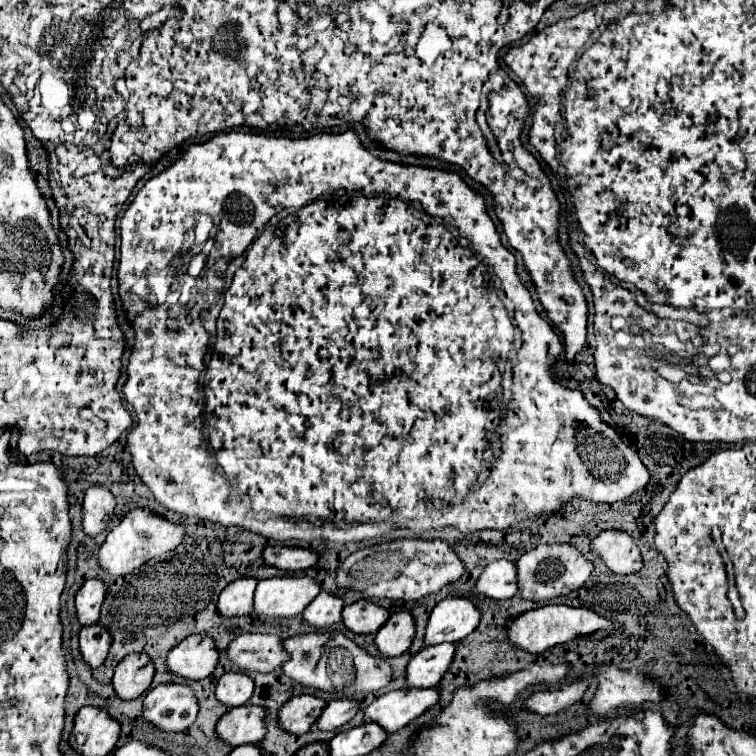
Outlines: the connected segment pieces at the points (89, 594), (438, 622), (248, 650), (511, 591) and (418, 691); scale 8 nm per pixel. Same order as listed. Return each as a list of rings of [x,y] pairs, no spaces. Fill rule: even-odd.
[[[93,578],[93,580],[87,580],[77,596],[75,596],[75,608],[77,608],[77,620],[81,626],[91,626],[95,622],[99,622],[99,608],[103,604],[103,598],[105,598],[105,590],[107,586]]]
[[[465,598],[441,600],[427,622],[425,646],[435,646],[443,642],[459,642],[469,636],[479,624],[479,610]]]
[[[241,634],[227,646],[225,656],[241,672],[271,672],[287,658],[275,634]]]
[[[509,560],[491,562],[475,582],[475,590],[487,598],[507,600],[517,594],[515,564]]]
[[[401,688],[375,698],[365,710],[365,722],[375,722],[387,734],[413,722],[439,700],[437,688]]]

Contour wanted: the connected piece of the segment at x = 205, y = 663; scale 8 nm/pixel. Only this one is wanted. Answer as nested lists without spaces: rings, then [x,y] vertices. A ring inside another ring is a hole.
[[[193,634],[167,654],[167,670],[181,680],[203,680],[217,664],[217,650],[211,638]]]

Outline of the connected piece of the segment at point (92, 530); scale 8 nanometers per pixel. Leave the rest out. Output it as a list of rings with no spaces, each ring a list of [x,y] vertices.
[[[91,486],[83,498],[83,532],[87,536],[97,536],[107,528],[113,516],[115,498],[103,486]]]

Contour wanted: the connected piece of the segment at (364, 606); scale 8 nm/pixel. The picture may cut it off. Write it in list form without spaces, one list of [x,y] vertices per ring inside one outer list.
[[[359,600],[343,608],[343,624],[355,634],[373,634],[387,622],[387,618],[389,612],[385,608],[367,600]]]

